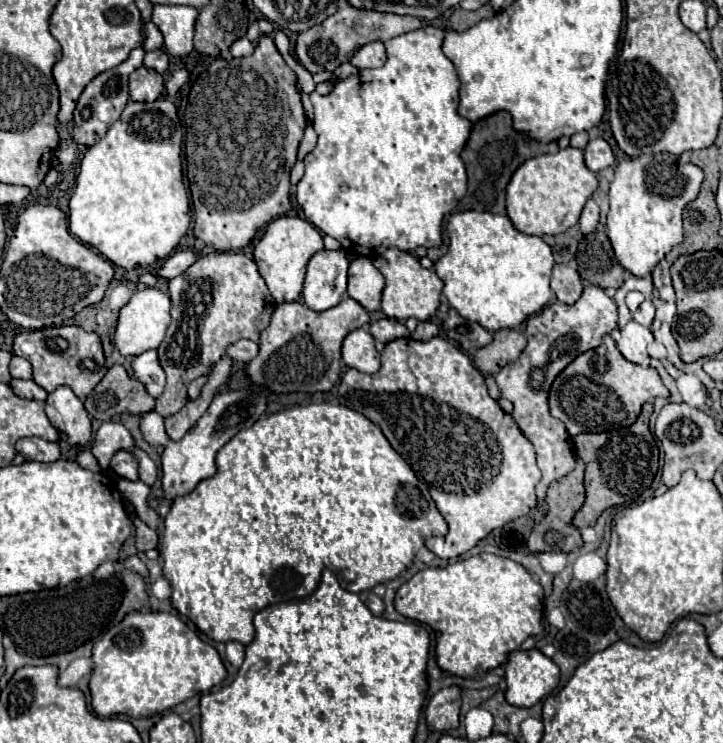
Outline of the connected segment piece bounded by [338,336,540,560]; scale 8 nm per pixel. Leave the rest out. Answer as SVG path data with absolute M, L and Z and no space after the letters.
M436 336L428 342L398 338L388 342L382 352L382 368L376 374L362 374L354 368L346 370L338 386L338 400L376 424L390 446L428 482L428 492L450 528L446 536L426 540L426 548L438 558L450 560L462 556L494 528L518 520L536 508L534 488L540 482L540 468L532 442L522 434L512 416L488 396L484 376L474 368L470 358L446 338Z

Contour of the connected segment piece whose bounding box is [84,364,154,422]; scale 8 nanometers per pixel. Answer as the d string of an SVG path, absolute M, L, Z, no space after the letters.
M114 364L102 382L90 392L84 406L92 418L104 422L124 412L132 416L146 414L154 410L154 398L138 380L126 374L124 366Z

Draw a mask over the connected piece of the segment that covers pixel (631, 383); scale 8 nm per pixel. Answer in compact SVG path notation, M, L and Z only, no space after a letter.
M604 336L604 344L580 354L550 388L550 412L562 420L568 434L582 432L610 432L632 426L640 416L642 404L654 398L668 398L670 392L662 384L660 374L648 366L628 362L616 348L610 336Z

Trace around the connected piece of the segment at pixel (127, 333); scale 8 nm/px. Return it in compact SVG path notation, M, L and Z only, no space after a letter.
M140 288L134 292L134 296L128 300L128 304L120 310L118 316L118 328L114 334L114 344L120 350L122 356L138 356L146 350L158 348L164 340L168 322L172 322L170 316L172 300L168 294L160 292L158 288Z

